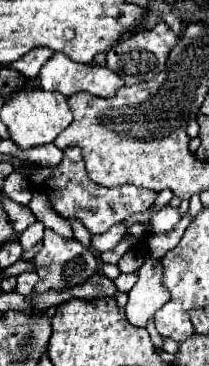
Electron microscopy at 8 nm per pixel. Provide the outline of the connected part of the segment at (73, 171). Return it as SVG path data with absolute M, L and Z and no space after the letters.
M78 146L64 148L64 158L56 166L32 166L26 174L26 180L34 192L44 192L50 198L52 208L64 218L80 218L90 234L102 234L114 224L122 222L134 212L150 208L156 200L156 194L146 188L126 186L126 188L102 188L94 184L84 170L82 150Z

